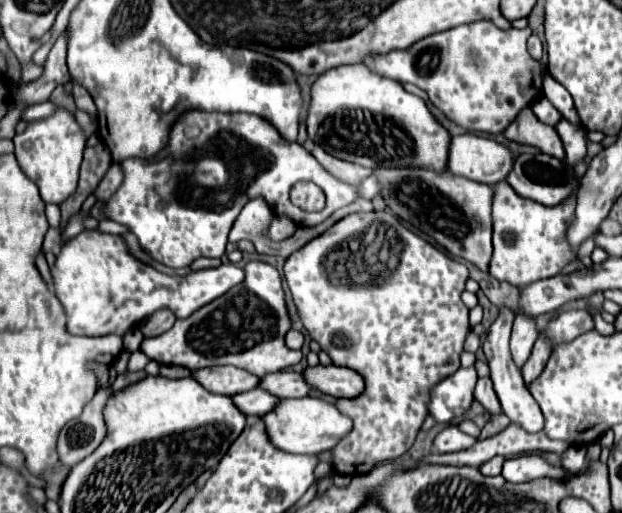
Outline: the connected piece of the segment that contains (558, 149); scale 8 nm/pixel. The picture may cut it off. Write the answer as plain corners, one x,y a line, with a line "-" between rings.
524,108
518,114
518,118
506,128
504,136
512,142
534,146
540,152
546,152
558,160
564,160
564,148
558,132
552,126
540,122
530,108

